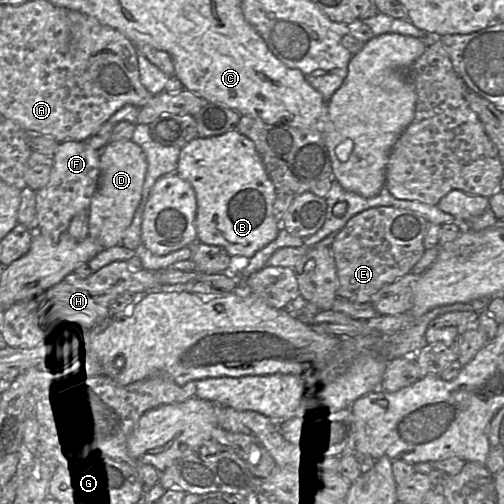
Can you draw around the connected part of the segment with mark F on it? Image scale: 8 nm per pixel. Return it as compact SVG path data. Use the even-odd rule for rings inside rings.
M68 140L58 143L52 158L53 167L49 182L45 187L36 191L36 215L38 219L36 232L57 239L67 231L73 217L82 211L87 211L90 206L100 177L100 151L91 148L85 141Z

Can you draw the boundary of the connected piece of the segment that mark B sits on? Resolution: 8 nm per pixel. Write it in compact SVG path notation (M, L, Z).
M237 130L207 138L196 137L181 148L176 173L192 186L197 204L195 227L200 243L219 246L233 257L251 258L278 236L280 223L273 215L276 188L255 144Z

